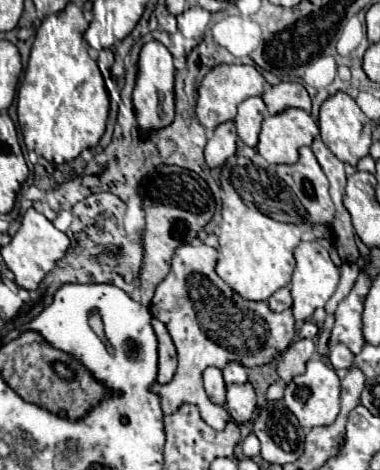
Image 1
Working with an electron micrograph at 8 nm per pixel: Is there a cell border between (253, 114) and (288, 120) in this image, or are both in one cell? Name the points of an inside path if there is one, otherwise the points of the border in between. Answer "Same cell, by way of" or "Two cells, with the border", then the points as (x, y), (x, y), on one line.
Two cells, with the border (255, 148), (258, 143), (258, 136), (261, 130), (263, 119), (265, 119), (265, 117), (268, 117), (268, 114)

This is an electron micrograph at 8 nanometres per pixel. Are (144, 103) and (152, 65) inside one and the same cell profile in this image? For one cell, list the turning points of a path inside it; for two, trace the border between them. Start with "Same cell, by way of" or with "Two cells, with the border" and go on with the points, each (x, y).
Same cell, by way of (140, 102)

